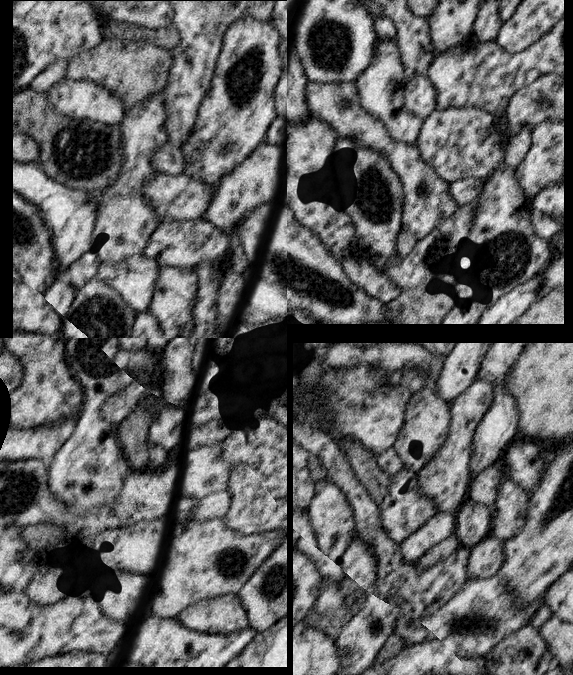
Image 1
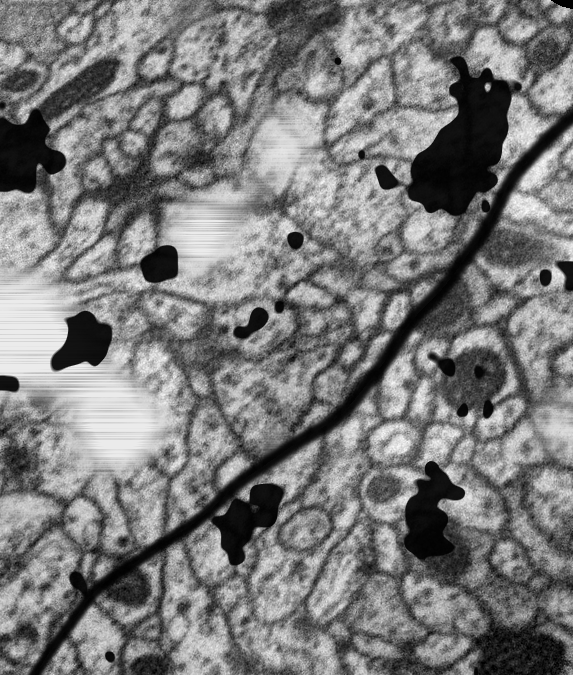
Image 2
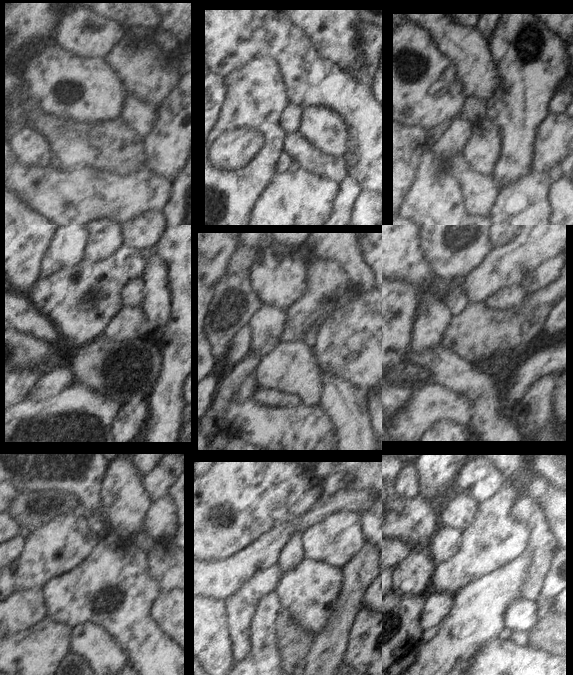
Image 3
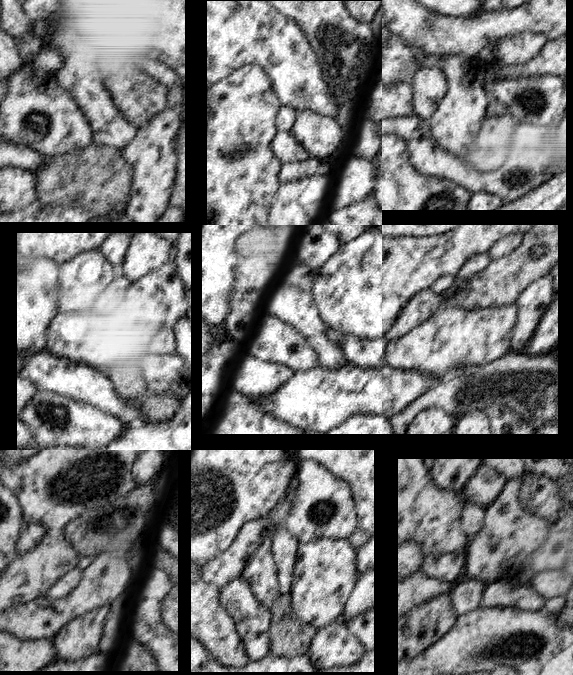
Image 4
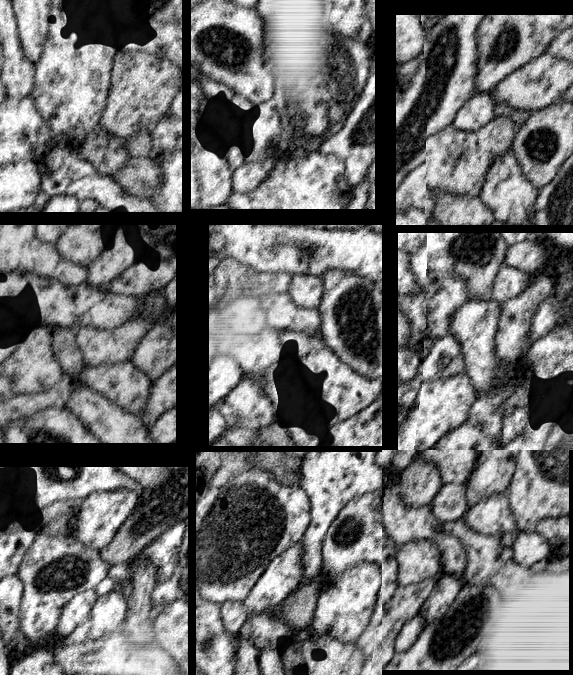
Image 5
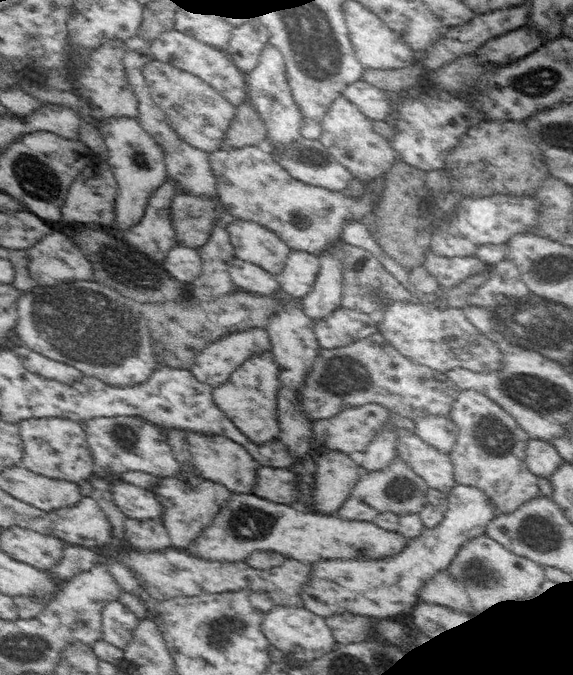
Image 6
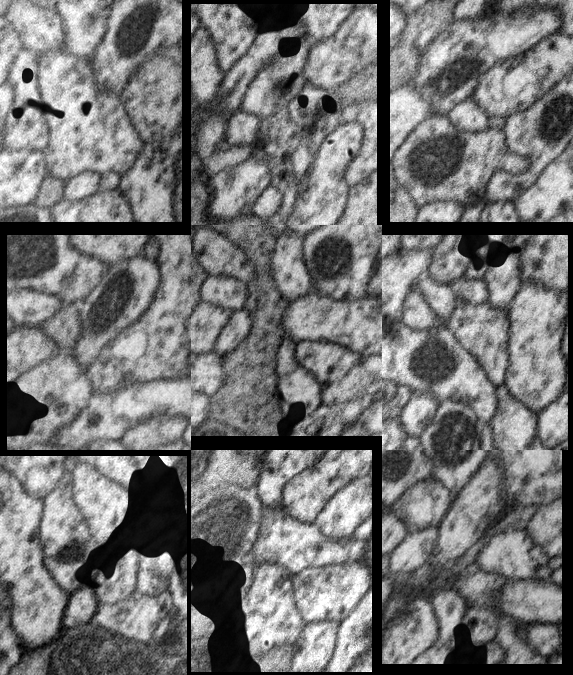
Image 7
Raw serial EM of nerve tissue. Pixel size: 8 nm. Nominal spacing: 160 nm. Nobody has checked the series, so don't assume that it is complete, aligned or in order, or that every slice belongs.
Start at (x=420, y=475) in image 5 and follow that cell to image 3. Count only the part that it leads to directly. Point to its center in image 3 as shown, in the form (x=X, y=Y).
(x=438, y=466)

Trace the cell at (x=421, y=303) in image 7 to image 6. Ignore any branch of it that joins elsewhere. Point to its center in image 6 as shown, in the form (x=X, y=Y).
(x=337, y=475)

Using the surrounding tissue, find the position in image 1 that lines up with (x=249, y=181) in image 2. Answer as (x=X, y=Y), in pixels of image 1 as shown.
(x=351, y=478)

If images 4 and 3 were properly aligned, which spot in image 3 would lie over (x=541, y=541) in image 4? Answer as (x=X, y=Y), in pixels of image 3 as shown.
(x=504, y=566)

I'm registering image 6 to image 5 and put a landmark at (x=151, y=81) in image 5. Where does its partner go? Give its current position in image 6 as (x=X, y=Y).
(x=507, y=157)

